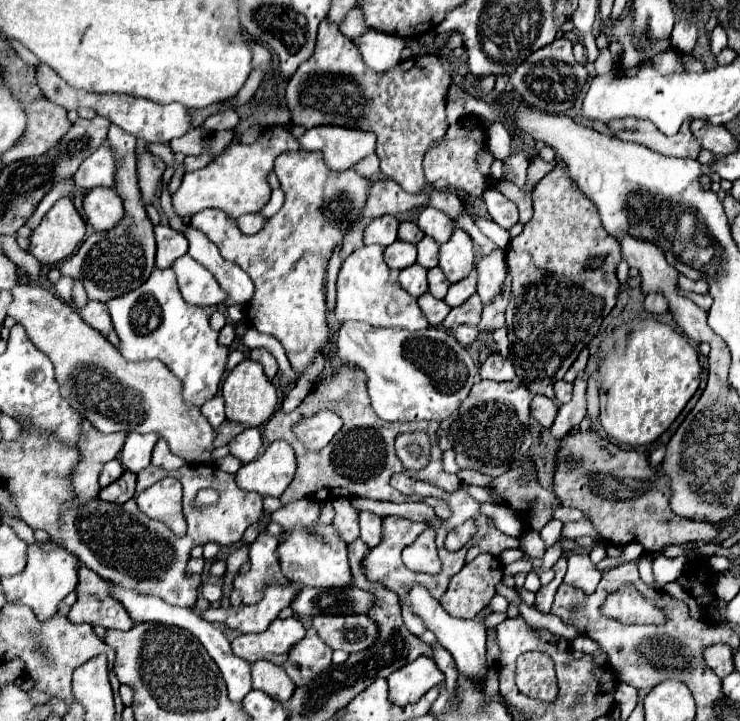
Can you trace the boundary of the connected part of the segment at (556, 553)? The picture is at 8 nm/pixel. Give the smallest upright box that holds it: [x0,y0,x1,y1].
[540,541,562,569]

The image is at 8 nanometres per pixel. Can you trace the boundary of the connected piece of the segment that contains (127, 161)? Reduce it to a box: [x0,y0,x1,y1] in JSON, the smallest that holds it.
[60,125,156,301]

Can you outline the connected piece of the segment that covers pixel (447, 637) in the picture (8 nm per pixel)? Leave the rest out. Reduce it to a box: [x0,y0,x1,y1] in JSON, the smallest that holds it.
[406,583,492,677]

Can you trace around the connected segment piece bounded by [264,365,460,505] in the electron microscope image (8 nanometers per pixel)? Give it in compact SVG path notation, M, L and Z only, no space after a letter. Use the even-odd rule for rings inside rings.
M342 365L330 377L322 379L294 411L284 413L282 409L278 409L270 417L268 425L264 427L264 437L268 441L284 439L296 451L298 471L294 475L294 481L288 485L288 489L280 497L282 505L304 499L304 497L316 499L316 501L334 501L336 497L370 497L370 499L380 499L380 501L392 501L394 491L392 491L388 481L394 473L404 471L402 463L394 451L394 437L400 433L424 431L430 437L430 461L428 461L428 465L422 471L410 473L410 475L414 475L418 479L426 479L426 481L442 487L448 493L452 493L460 487L458 475L450 475L442 469L442 451L438 447L436 429L438 429L436 421L386 423L384 419L378 419L378 415L374 415L374 409L370 405L370 397L366 391L366 375L362 375L362 371L358 371L358 367ZM322 409L336 411L344 419L344 427L330 441L330 445L326 445L322 451L306 451L304 445L292 433L292 425L298 423L298 419L312 417L314 413L318 413Z

